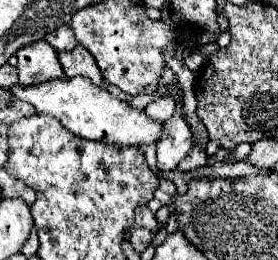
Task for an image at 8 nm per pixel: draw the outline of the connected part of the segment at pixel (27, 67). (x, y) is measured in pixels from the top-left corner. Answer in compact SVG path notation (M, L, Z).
M45 40L33 42L21 52L17 52L19 64L19 84L21 86L35 86L53 78L63 78L63 68L57 60L57 52Z

